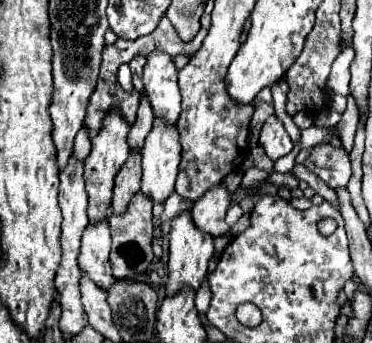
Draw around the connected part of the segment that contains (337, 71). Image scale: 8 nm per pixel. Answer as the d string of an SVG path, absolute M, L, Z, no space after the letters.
M344 48L338 58L332 64L330 78L328 78L328 90L334 94L348 94L348 84L350 84L350 64L354 60L354 50Z

